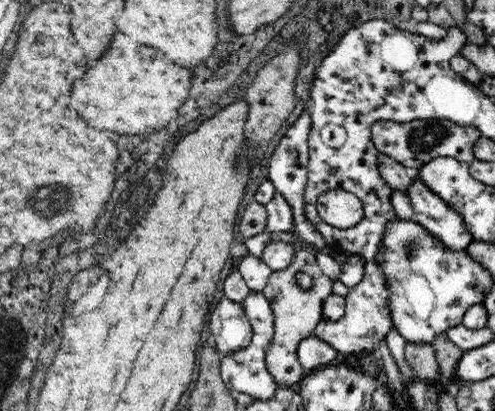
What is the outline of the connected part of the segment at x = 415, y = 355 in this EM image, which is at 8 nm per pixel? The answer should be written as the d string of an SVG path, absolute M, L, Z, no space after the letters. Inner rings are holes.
M407 342L405 358L417 379L425 380L429 384L439 384L444 380L436 359L434 345L426 342Z

